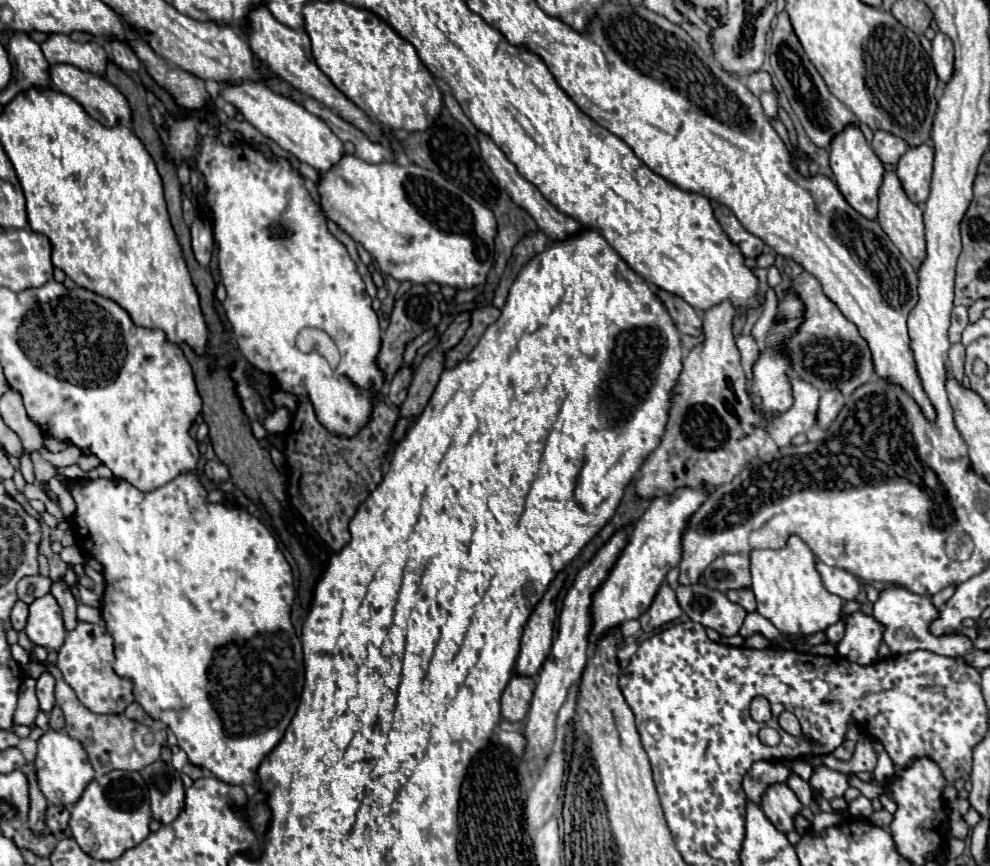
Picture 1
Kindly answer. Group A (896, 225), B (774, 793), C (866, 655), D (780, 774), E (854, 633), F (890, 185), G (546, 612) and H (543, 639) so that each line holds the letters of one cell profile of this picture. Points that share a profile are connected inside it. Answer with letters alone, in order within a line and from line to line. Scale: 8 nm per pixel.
A F
B
C E
D
G H

